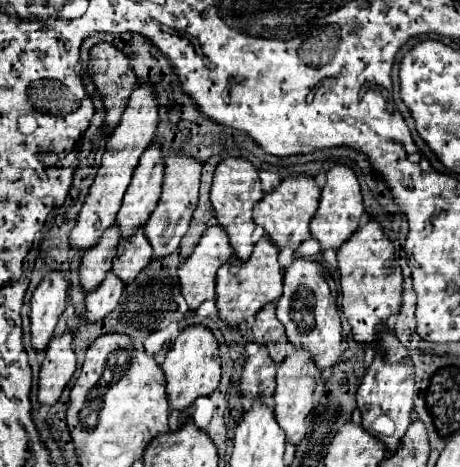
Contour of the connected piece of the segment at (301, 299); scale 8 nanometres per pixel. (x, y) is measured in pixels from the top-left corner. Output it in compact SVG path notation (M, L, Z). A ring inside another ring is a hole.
M295 257L291 267L285 269L283 295L277 303L277 319L285 325L287 337L293 345L303 345L313 353L319 369L333 367L341 357L341 319L335 293L329 285L327 269L313 259Z

